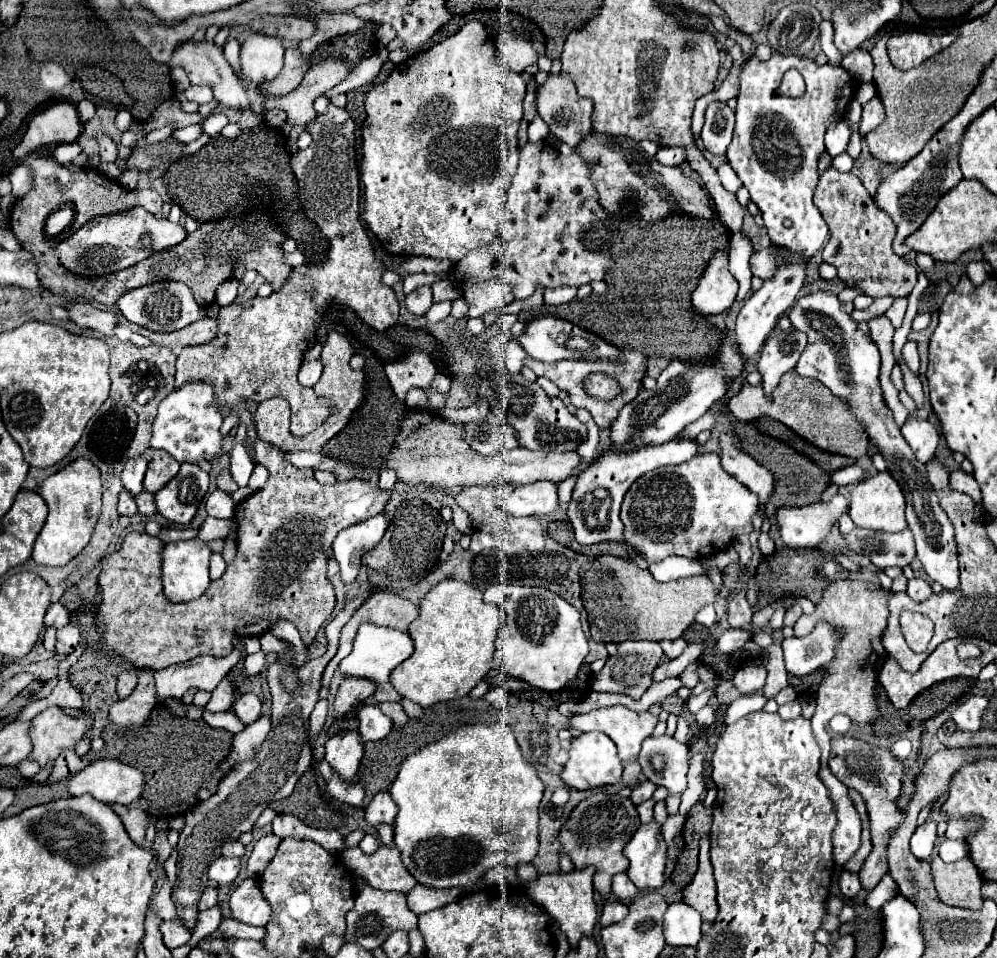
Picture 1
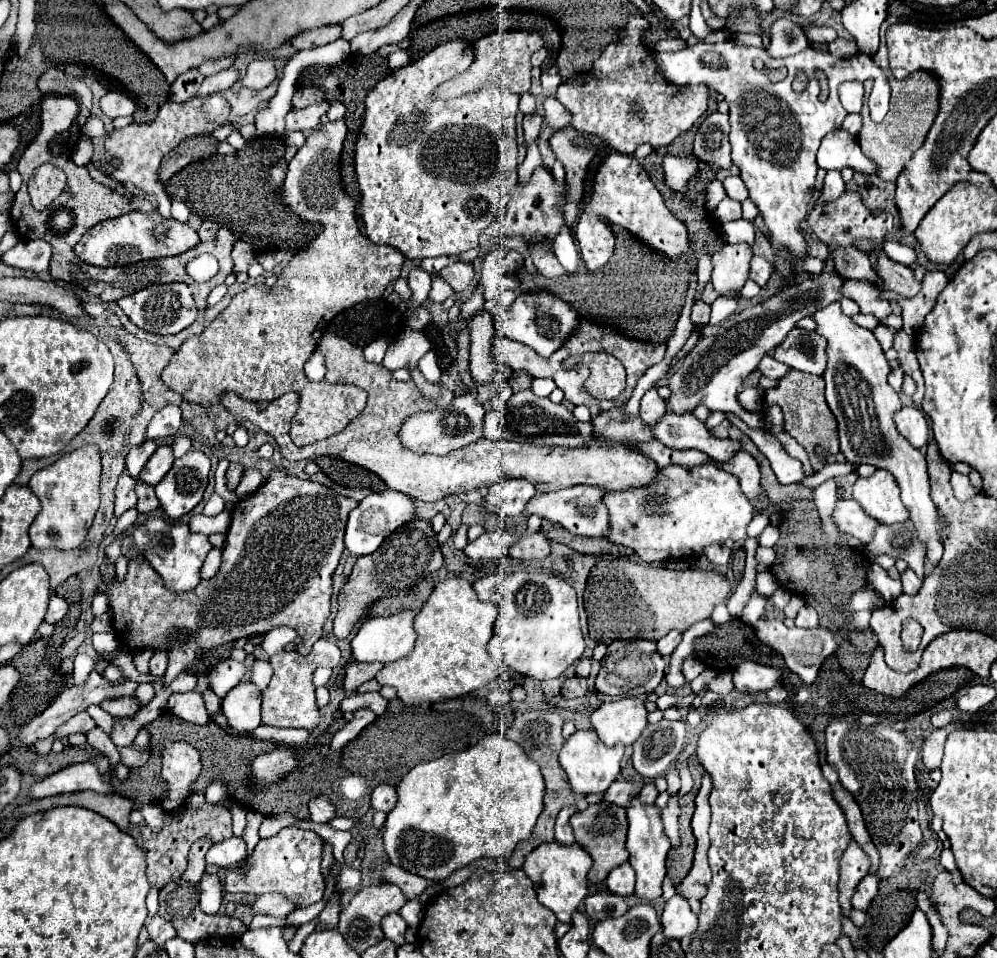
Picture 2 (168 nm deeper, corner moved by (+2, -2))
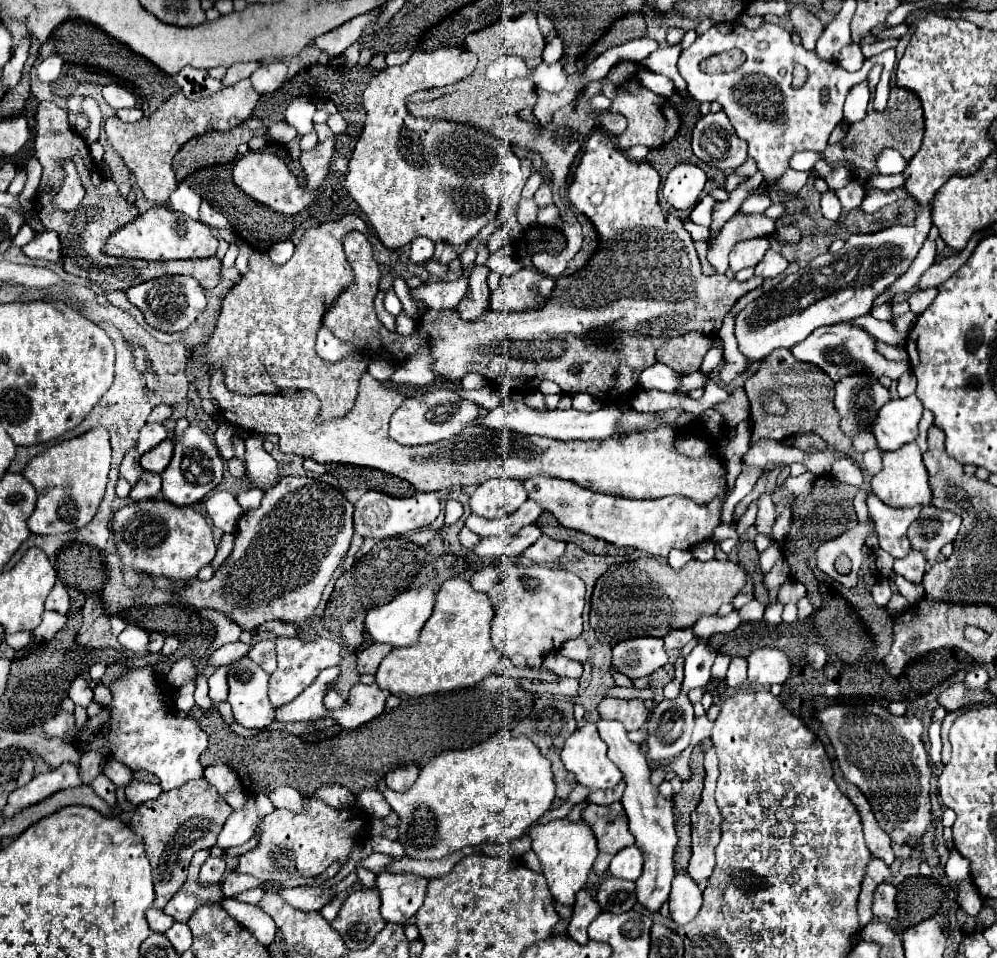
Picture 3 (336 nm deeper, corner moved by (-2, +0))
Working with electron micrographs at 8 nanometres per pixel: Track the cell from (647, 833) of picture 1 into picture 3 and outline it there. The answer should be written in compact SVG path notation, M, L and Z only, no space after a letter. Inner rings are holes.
M600 719L598 721L598 733L608 745L608 757L618 765L618 769L624 773L626 791L622 797L624 811L630 821L630 831L636 837L636 847L644 855L644 869L642 875L636 879L636 899L642 907L646 907L652 913L658 913L660 907L666 903L670 893L670 883L674 879L674 849L678 843L676 829L674 829L674 815L672 815L672 799L666 799L660 795L658 787L650 783L650 765L646 759L646 753L638 743L632 743L626 735L626 729L618 721Z

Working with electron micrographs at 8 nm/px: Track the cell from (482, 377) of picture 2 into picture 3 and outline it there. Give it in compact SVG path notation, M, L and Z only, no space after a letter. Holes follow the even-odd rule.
M474 265L468 279L468 291L458 303L458 313L462 319L478 319L488 309L490 289L486 279L488 279L488 267Z

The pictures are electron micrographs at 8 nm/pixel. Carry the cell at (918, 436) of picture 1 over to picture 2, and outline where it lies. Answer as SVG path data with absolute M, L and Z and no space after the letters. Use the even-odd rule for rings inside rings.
M902 407L896 415L894 415L896 427L900 431L902 437L908 439L908 443L916 449L926 447L928 443L928 421L924 417L924 413L916 407Z

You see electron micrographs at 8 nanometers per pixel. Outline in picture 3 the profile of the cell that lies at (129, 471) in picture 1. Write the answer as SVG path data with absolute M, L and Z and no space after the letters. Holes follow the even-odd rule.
M146 423L142 429L140 429L140 437L138 437L138 443L136 443L136 449L142 453L150 451L152 447L156 447L160 441L166 439L166 427L162 423Z

